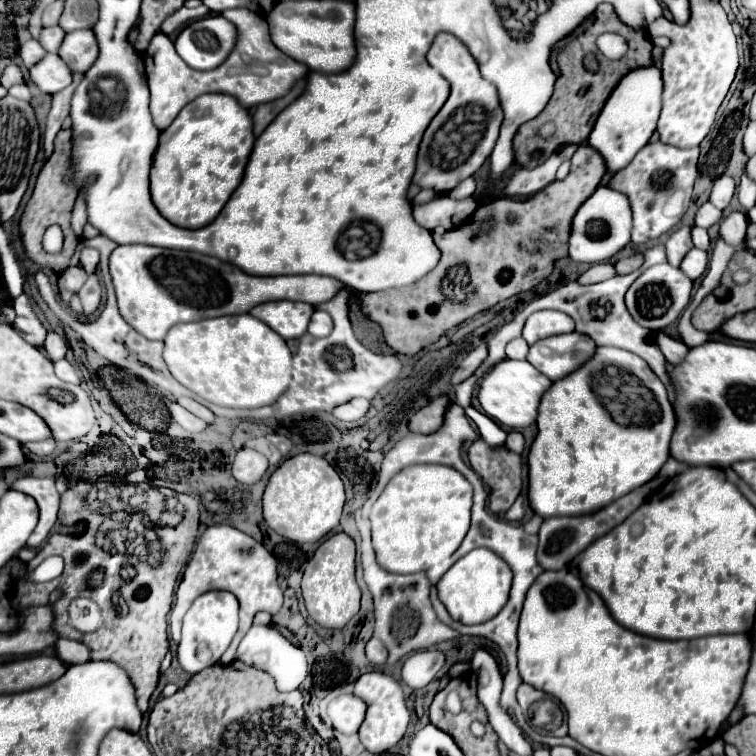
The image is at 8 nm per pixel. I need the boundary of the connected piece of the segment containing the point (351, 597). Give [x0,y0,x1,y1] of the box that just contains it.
[301,533,361,629]

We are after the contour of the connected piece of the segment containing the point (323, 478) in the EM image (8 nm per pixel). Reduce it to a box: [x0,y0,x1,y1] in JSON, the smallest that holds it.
[263,453,345,543]

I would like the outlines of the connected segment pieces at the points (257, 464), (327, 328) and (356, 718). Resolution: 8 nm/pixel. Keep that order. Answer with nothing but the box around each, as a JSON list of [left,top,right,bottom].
[[231,447,267,485],[308,311,331,337],[327,695,367,735]]

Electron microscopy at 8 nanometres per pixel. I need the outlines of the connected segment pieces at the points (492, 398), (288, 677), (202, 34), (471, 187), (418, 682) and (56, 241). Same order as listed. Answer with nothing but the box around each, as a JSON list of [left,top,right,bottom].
[[479,359,553,429],[235,625,309,691],[175,15,235,71],[449,177,475,201],[401,651,445,689],[43,225,63,255]]

